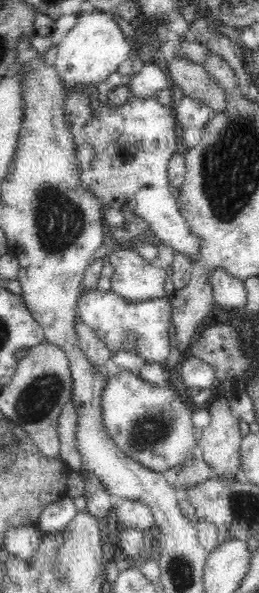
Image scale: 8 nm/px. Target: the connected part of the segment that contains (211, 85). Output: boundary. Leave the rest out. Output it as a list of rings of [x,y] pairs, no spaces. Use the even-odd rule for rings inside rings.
[[[175,54],[168,68],[174,85],[180,87],[186,97],[205,103],[215,112],[225,107],[228,94],[202,65]]]

